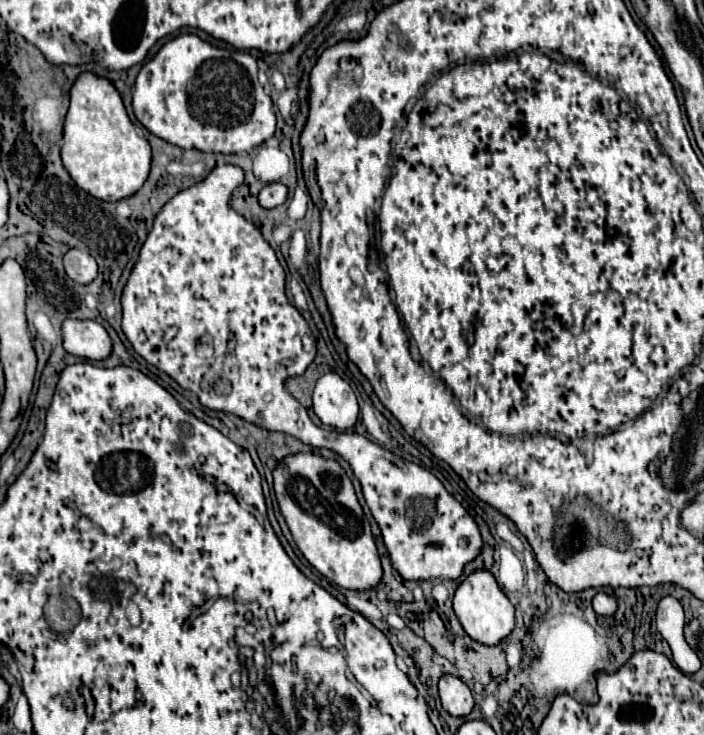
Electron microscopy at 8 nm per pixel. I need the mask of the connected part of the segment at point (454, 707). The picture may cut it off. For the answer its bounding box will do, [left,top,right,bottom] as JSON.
[439,674,475,716]

